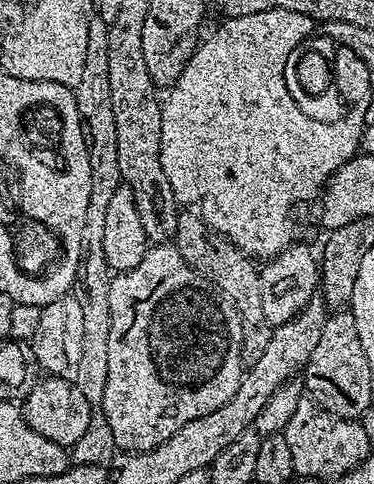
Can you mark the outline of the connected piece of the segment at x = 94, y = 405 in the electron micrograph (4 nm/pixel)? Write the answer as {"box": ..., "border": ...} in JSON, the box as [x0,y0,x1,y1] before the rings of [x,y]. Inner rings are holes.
{"box":[69,16,123,466],"border":[[[95,16],[90,20],[87,28],[87,57],[83,63],[83,76],[75,87],[77,107],[85,132],[85,141],[89,144],[89,163],[91,164],[91,196],[81,233],[81,255],[75,283],[75,297],[79,300],[79,308],[83,308],[83,357],[79,359],[75,371],[75,385],[79,388],[79,392],[83,392],[83,396],[87,396],[91,408],[91,424],[87,424],[87,432],[83,432],[83,436],[79,436],[79,440],[75,440],[75,444],[69,450],[69,461],[74,466],[103,466],[106,462],[112,462],[119,450],[115,436],[111,432],[111,424],[107,424],[107,416],[103,412],[103,388],[107,388],[107,336],[111,328],[111,312],[109,311],[111,271],[107,264],[107,256],[103,256],[103,224],[107,224],[107,203],[110,202],[111,195],[114,194],[115,188],[123,185],[119,172],[119,152],[115,140],[115,112],[111,108],[111,79],[107,73],[108,51],[109,23]]]}

